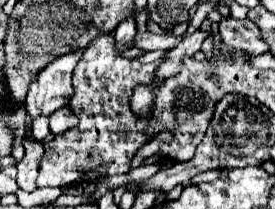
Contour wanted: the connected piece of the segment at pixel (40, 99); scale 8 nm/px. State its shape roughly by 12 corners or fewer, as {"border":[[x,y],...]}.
{"border":[[82,52],[50,62],[30,84],[30,120],[50,116],[72,98],[72,72]]}

